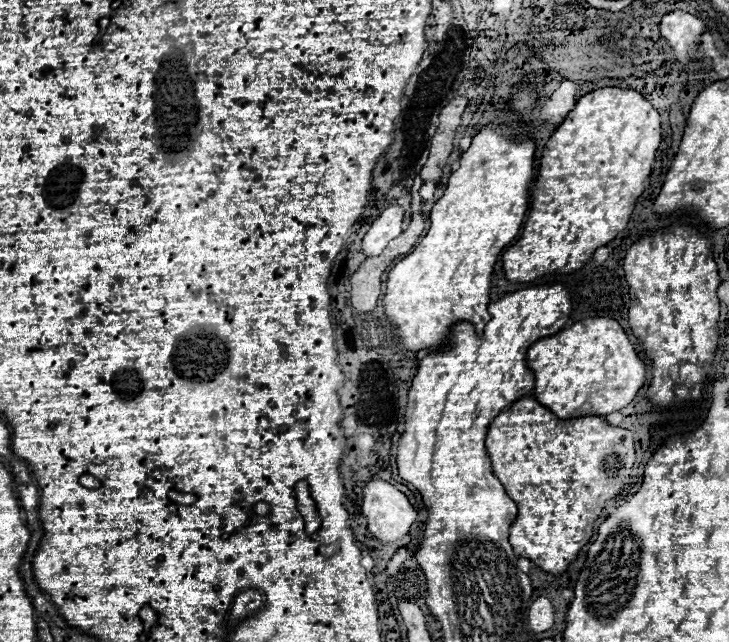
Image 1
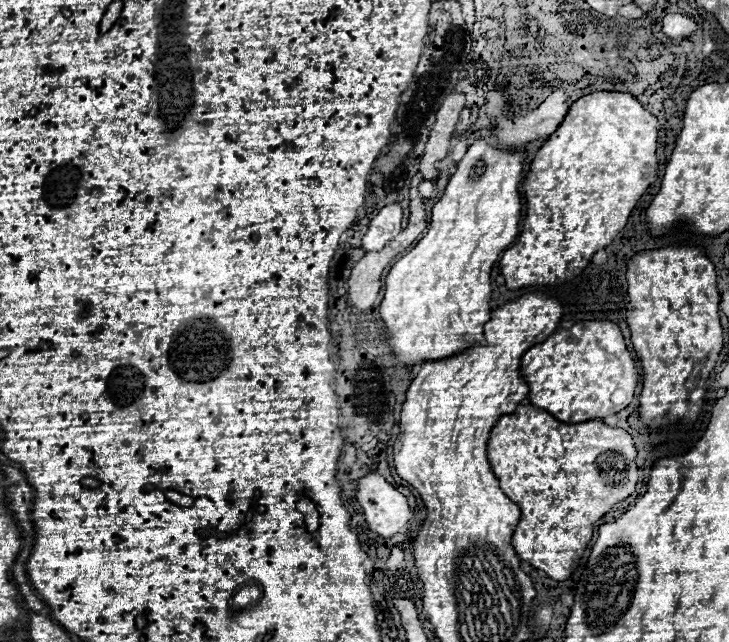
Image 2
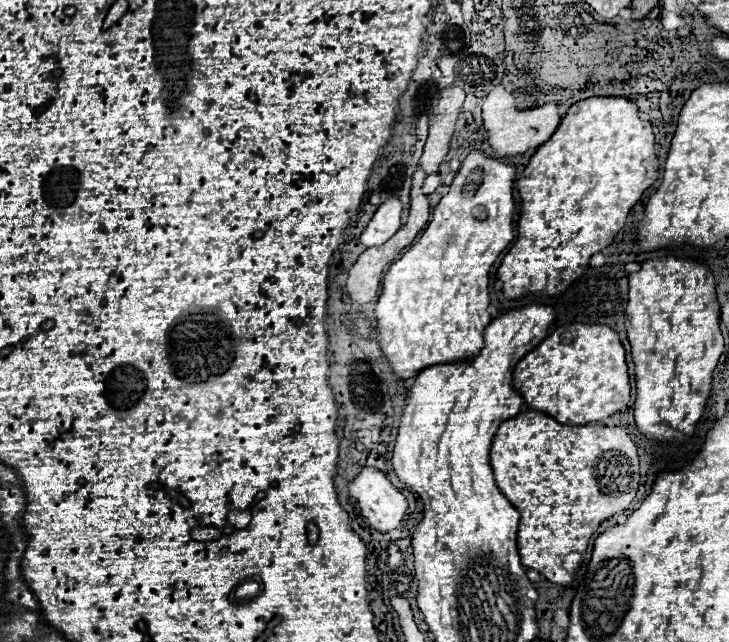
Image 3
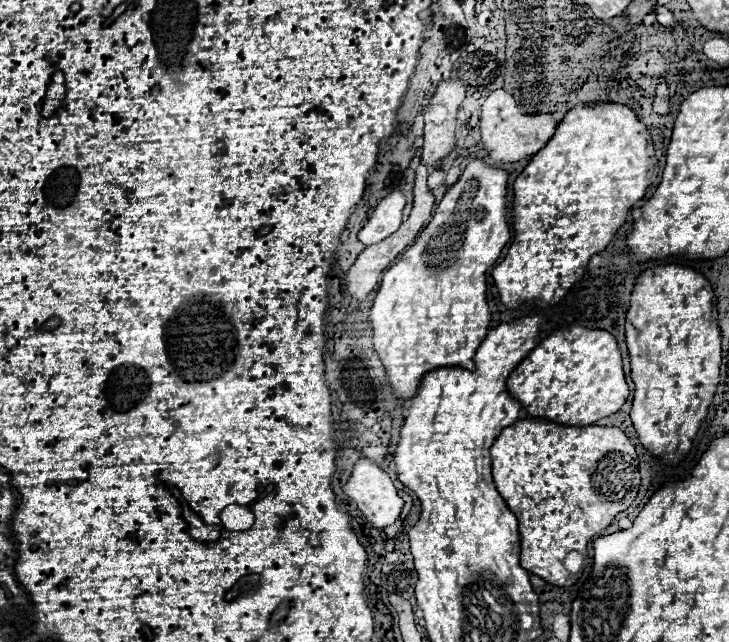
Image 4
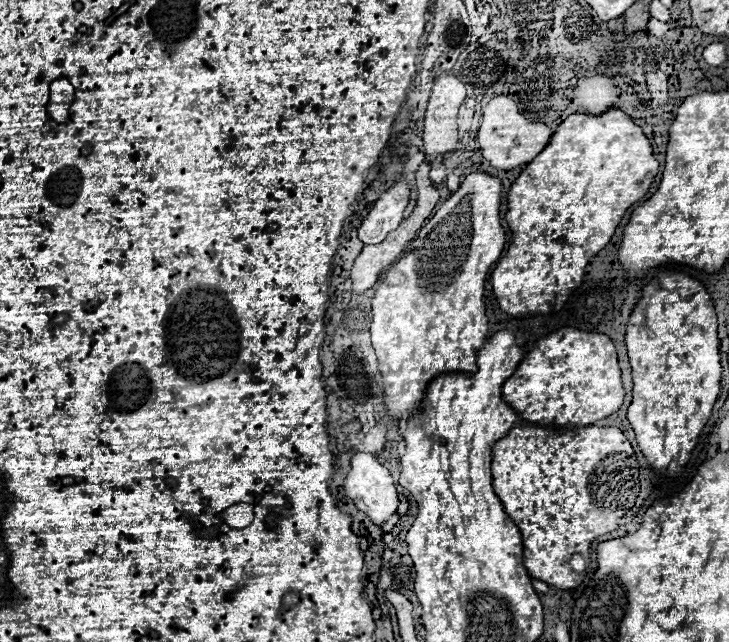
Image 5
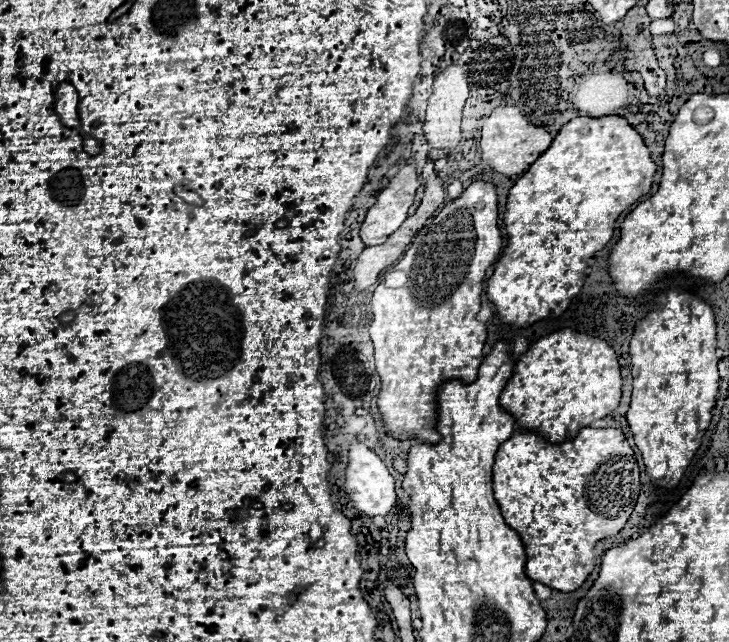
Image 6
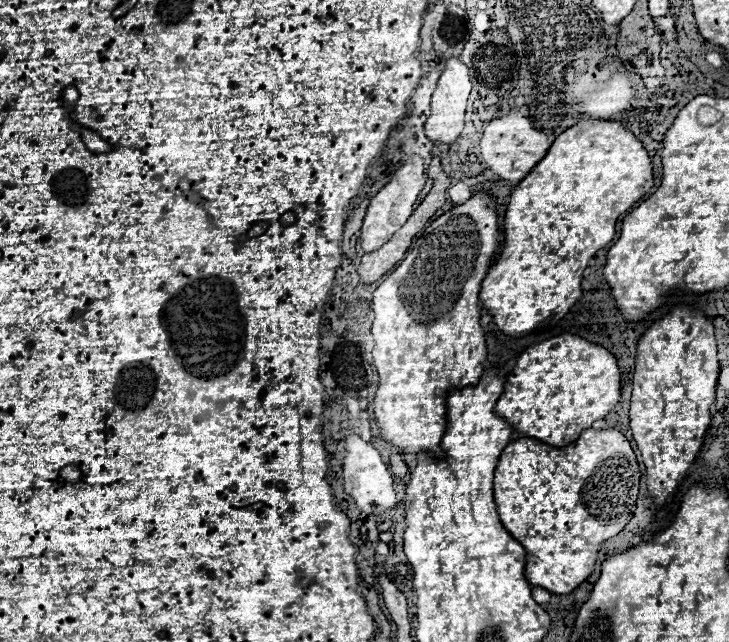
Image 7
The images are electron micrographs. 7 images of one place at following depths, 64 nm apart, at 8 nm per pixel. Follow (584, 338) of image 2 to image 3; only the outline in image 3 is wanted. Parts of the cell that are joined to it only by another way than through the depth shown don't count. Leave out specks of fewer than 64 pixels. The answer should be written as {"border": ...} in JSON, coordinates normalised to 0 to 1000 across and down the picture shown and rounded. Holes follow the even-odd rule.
{"border":[[[782,505],[765,511],[711,564],[702,589],[724,636],[746,642],[768,660],[823,657],[850,642],[864,623],[856,542],[834,508]]]}

